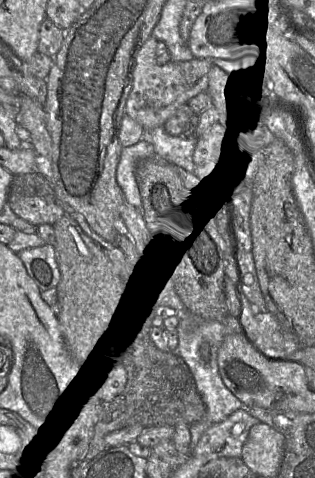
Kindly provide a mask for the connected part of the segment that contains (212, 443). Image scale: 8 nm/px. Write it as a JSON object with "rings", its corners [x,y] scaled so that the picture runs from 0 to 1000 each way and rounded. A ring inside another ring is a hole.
{"rings":[[[787,854],[746,860],[714,881],[660,895],[635,918],[625,937],[632,964],[676,964],[683,960],[762,958],[800,891],[825,881],[790,864]],[[749,885],[771,885],[775,897],[759,912],[737,910],[737,895]]]}

